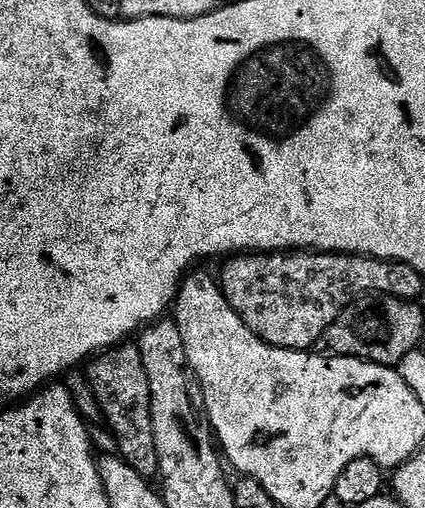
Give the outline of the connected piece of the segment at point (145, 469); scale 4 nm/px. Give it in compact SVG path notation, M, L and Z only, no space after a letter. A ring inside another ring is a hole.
M119 345L103 351L101 355L93 356L89 360L90 387L94 390L94 399L118 442L117 454L126 460L136 473L147 477L158 475L158 454L156 453L156 433L152 433L152 405L150 404L150 390L148 389L148 373L144 373L144 361L140 357L137 346Z

